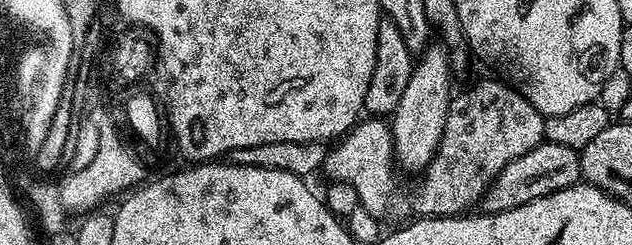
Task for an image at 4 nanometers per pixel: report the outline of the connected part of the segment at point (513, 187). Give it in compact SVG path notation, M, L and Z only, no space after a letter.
M544 140L531 151L527 151L527 155L519 155L519 159L507 163L507 167L499 171L499 175L489 184L489 189L481 198L479 209L483 213L511 211L515 207L523 207L523 203L531 203L535 199L578 184L581 180L580 152Z

